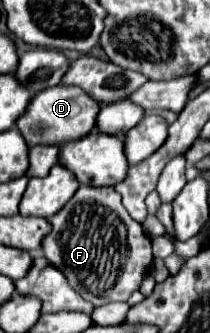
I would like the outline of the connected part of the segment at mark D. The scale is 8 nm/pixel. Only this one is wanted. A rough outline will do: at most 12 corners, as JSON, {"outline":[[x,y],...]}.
{"outline":[[60,84],[34,94],[16,126],[60,146],[96,126],[100,104]]}

